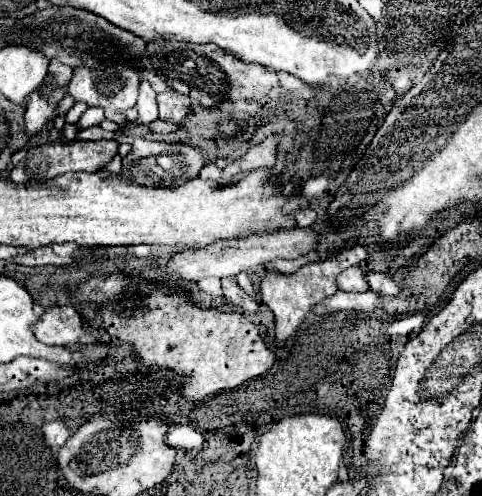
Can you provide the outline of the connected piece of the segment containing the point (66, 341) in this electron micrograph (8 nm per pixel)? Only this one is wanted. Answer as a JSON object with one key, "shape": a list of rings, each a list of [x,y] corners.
{"shape":[[[51,307],[35,325],[35,337],[45,345],[91,345],[97,343],[83,327],[81,315],[73,307]]]}

